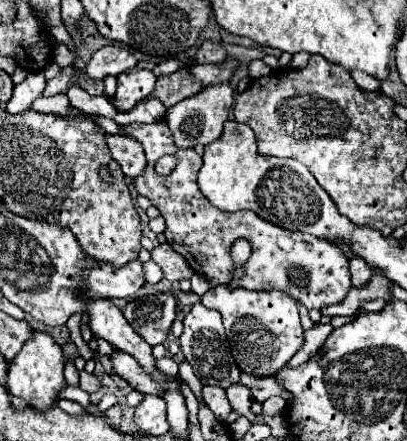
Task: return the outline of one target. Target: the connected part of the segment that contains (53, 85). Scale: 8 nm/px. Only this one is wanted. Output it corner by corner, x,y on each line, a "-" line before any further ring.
69,65
69,67
61,67
61,73
59,73
57,77
53,77
53,79
49,79
49,81
47,81
43,95
45,95
45,97
49,97
49,95
65,93
65,91
67,91
69,77
73,75
73,71
75,71
75,67
73,67
73,65

